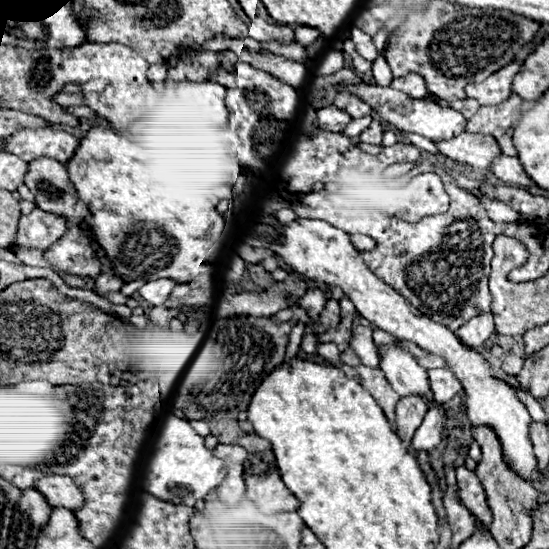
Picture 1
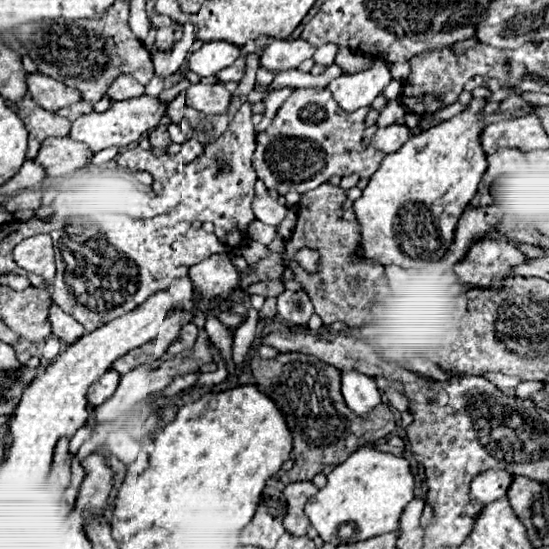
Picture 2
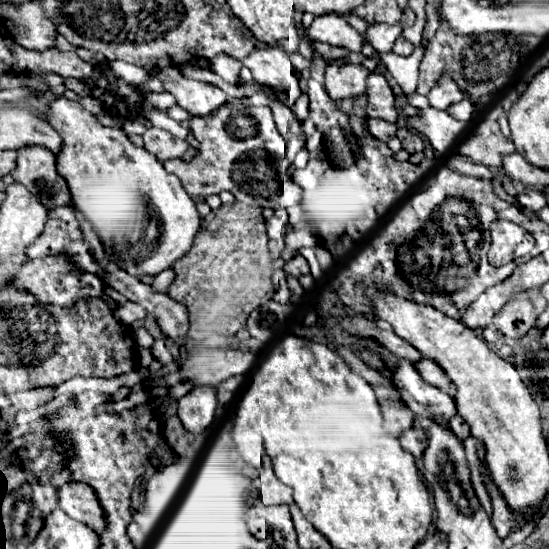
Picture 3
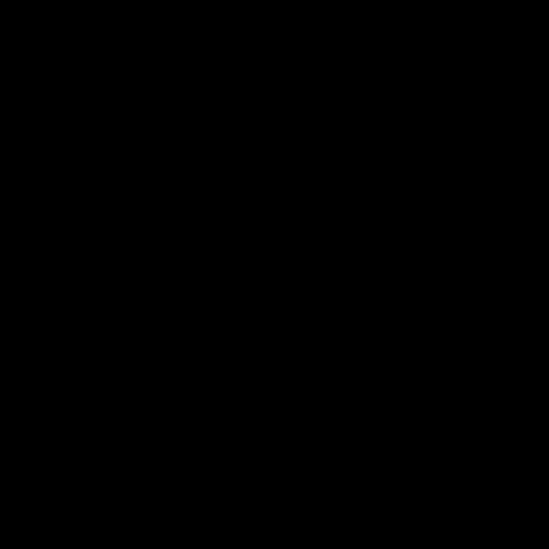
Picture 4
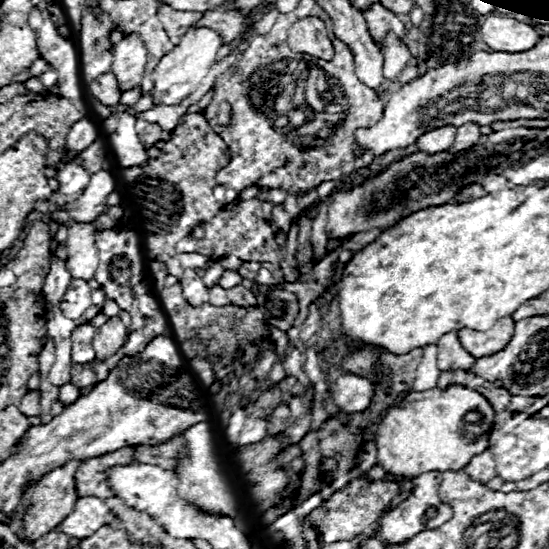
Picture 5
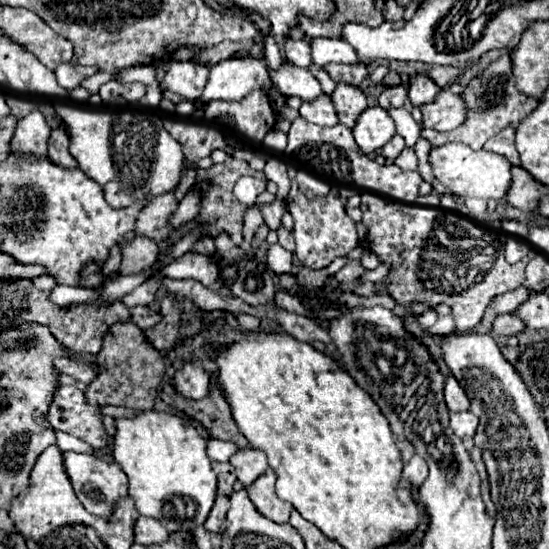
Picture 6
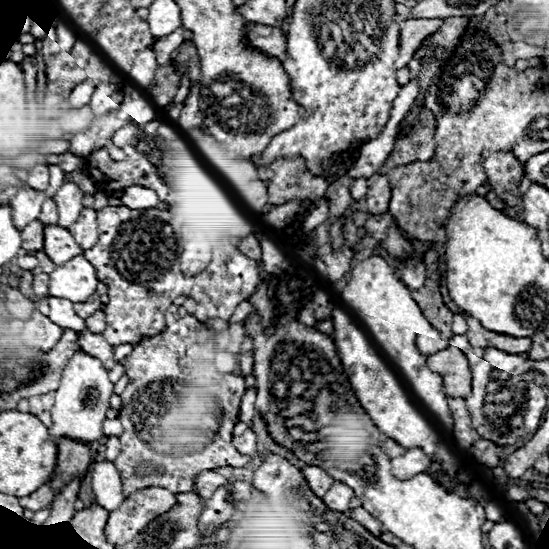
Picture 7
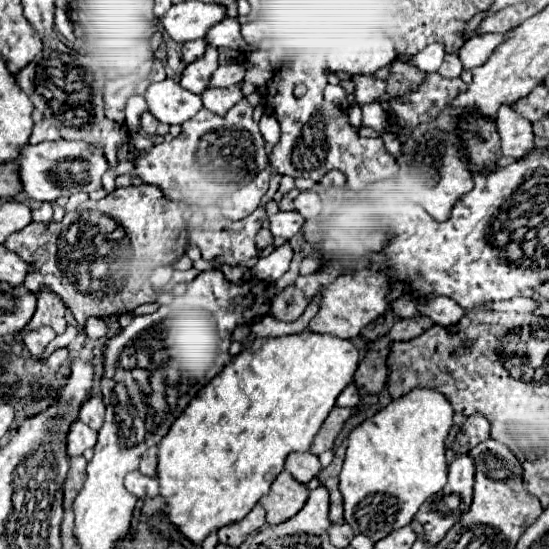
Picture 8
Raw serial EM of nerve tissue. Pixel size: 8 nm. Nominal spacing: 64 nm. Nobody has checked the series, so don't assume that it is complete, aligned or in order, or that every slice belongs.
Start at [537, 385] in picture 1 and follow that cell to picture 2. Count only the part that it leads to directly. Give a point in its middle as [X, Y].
[0, 358]

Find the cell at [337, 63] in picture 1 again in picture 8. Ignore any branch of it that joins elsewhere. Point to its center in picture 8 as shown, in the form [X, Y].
[217, 100]

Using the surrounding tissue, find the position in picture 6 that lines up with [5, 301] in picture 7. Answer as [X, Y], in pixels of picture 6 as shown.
[420, 69]

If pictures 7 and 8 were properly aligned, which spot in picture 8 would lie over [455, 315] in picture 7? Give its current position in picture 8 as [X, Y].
[335, 450]

